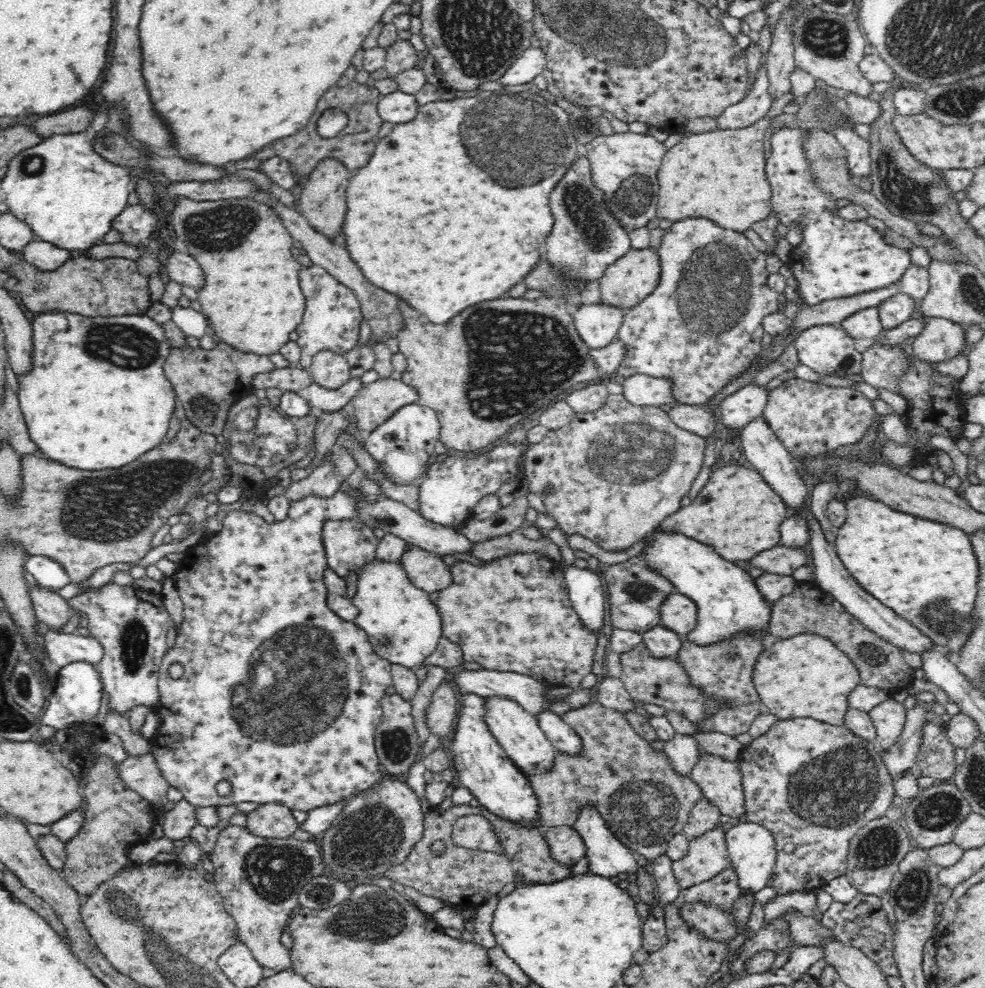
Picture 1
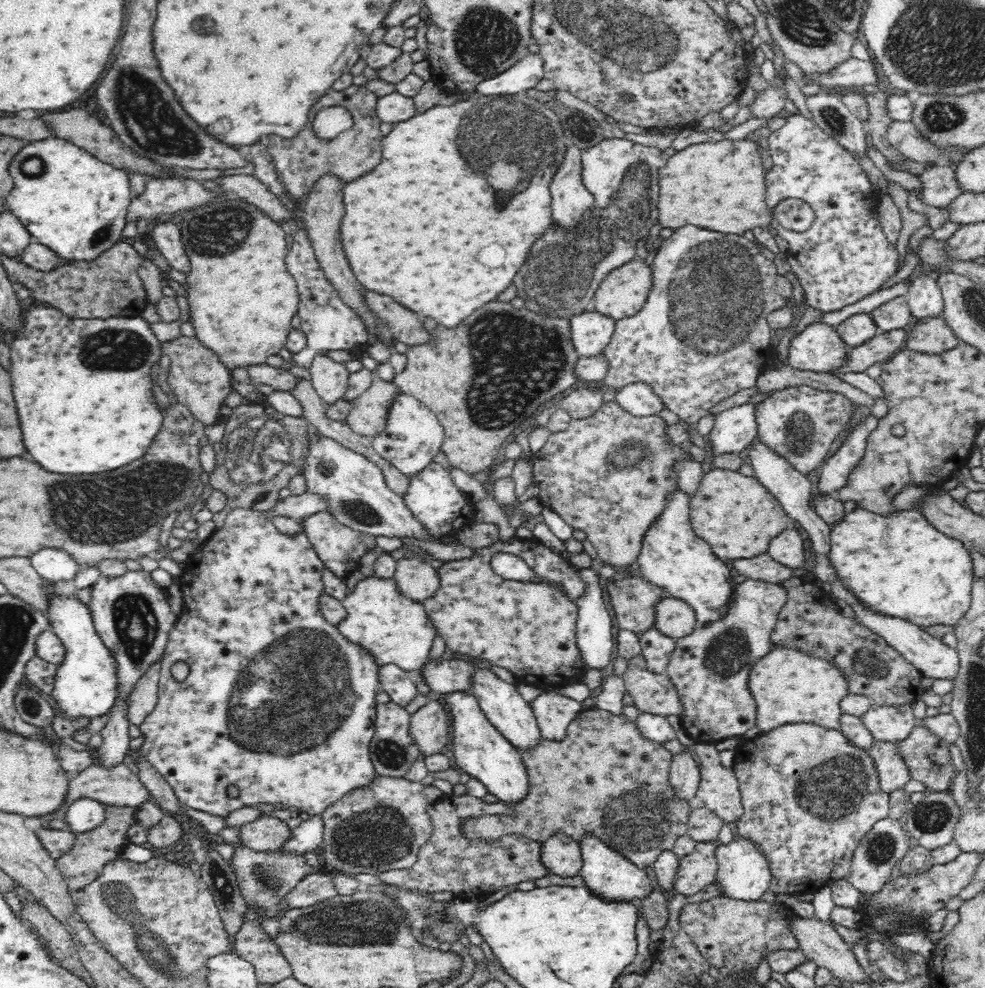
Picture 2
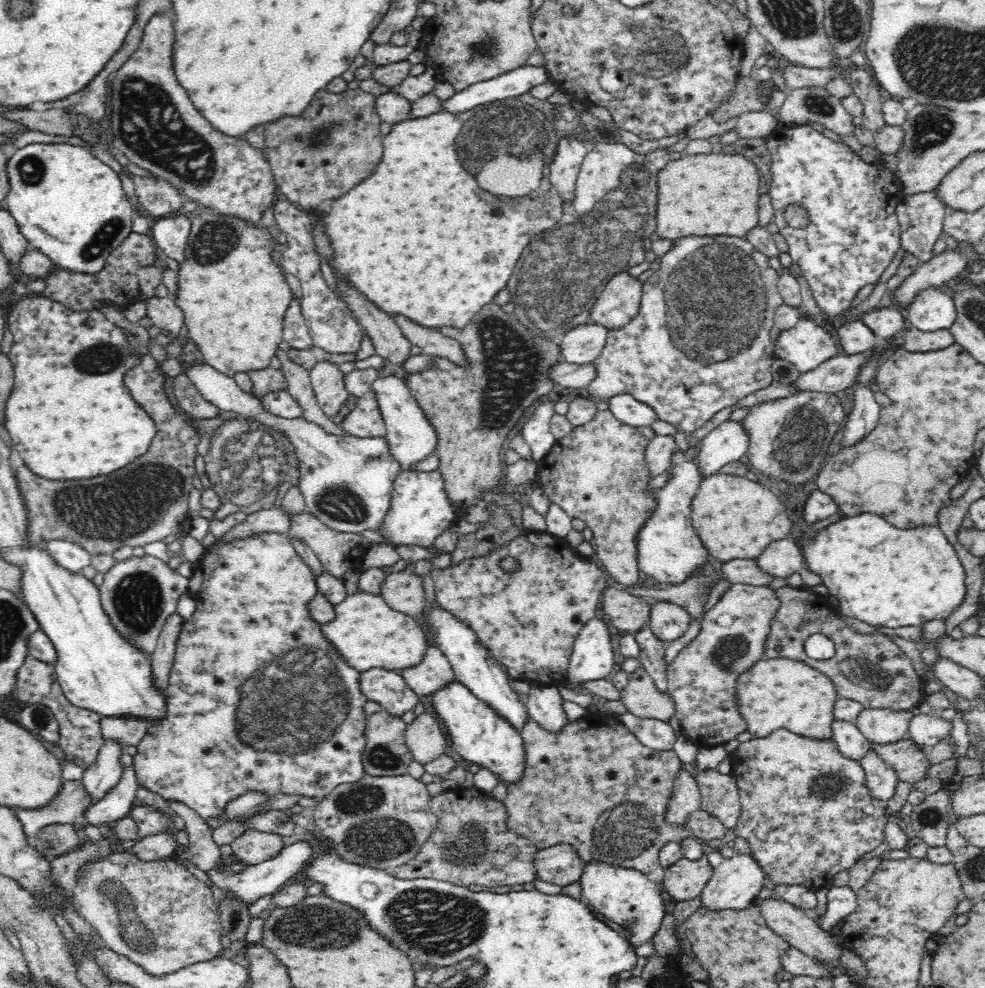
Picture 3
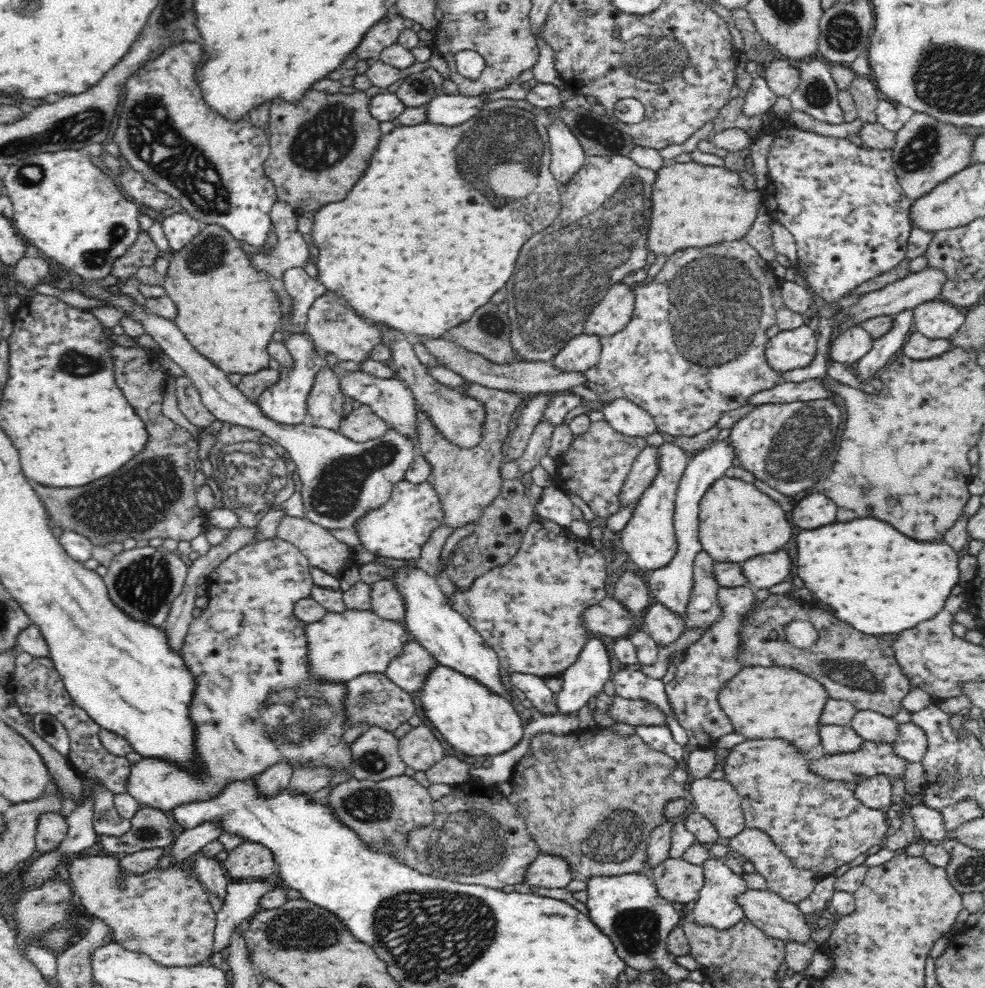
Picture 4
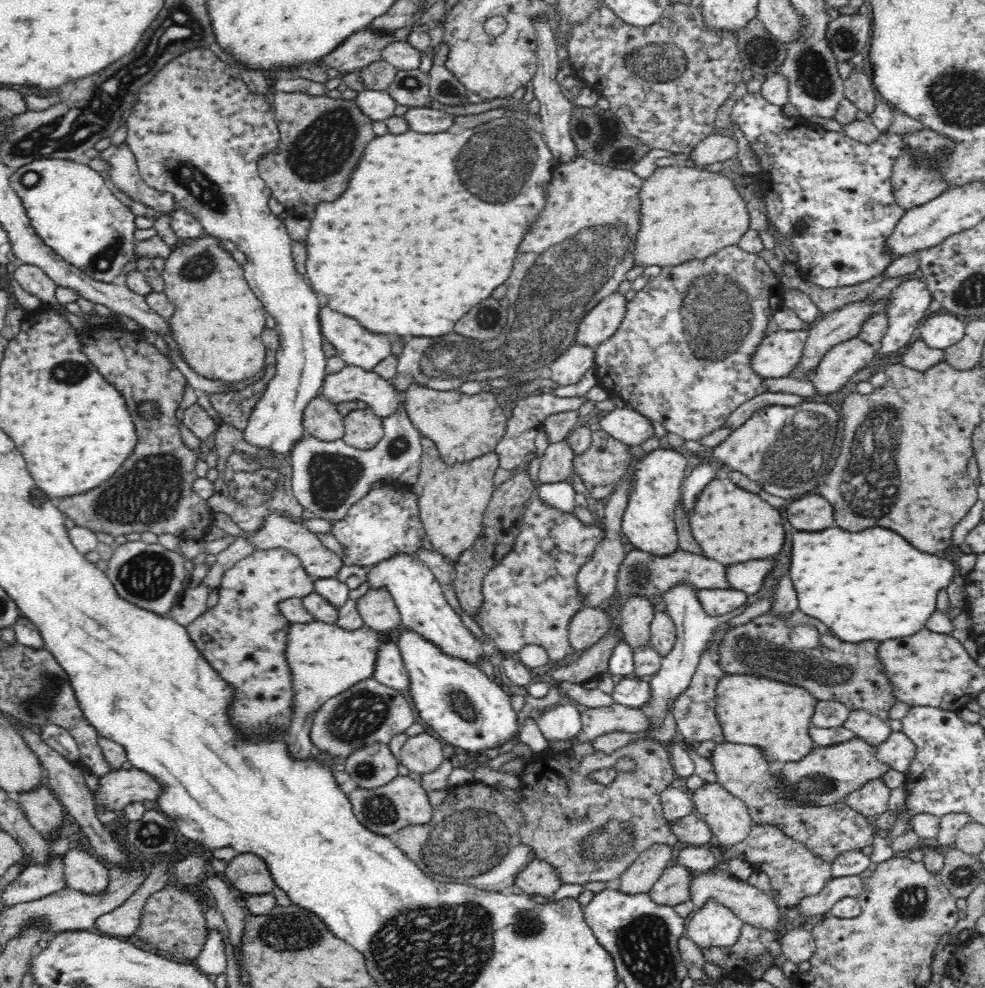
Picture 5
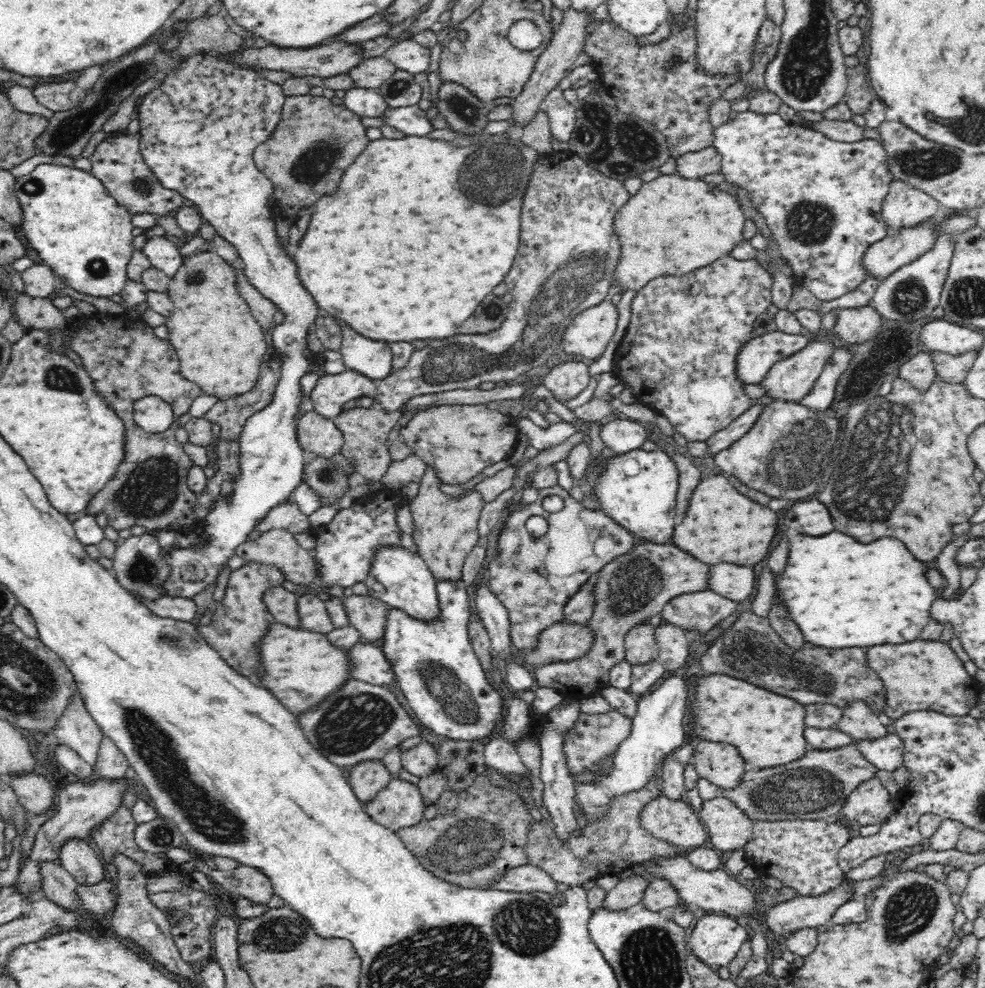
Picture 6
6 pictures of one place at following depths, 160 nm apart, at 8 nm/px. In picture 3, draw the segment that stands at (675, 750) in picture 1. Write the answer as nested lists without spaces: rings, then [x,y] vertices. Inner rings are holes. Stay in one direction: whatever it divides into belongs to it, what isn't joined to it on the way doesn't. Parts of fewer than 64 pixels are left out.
[[[680,769],[672,781],[668,801],[666,821],[685,824],[688,816],[701,809],[701,792],[698,783],[690,772]]]

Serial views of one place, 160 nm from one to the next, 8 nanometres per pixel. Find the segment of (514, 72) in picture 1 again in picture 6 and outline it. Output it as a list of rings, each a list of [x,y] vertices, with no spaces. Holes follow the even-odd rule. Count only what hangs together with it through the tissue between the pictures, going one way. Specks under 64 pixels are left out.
[[[410,105],[400,108],[390,108],[382,116],[384,124],[392,125],[406,135],[425,137],[434,132],[432,122],[428,120],[426,111],[418,105]]]

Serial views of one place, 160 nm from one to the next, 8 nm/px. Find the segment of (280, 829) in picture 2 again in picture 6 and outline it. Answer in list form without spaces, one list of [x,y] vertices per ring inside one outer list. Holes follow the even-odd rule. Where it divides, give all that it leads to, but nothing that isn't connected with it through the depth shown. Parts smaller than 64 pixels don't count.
[[[240,865],[230,870],[218,870],[211,873],[213,883],[219,883],[231,894],[238,895],[256,903],[268,903],[275,894],[272,883],[259,868]]]

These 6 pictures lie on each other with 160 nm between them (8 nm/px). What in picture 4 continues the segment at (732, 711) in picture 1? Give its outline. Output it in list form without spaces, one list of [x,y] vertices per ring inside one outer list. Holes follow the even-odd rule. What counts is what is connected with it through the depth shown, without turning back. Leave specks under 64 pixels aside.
[[[748,586],[720,587],[717,592],[719,606],[723,610],[720,621],[706,626],[702,637],[684,650],[676,667],[674,678],[666,684],[669,703],[677,716],[679,725],[688,735],[688,743],[694,747],[712,748],[724,735],[734,732],[731,719],[721,708],[719,696],[722,690],[742,671],[741,652],[744,651],[744,626],[756,613],[754,589]],[[751,610],[747,619],[742,614]]]

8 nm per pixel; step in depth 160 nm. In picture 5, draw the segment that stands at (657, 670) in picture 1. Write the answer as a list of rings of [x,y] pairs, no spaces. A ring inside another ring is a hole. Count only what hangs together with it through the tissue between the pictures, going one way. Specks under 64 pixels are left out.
[[[612,704],[602,708],[587,708],[581,713],[582,730],[574,741],[592,743],[597,737],[612,732],[650,731],[653,718],[643,708],[629,708],[622,704]]]

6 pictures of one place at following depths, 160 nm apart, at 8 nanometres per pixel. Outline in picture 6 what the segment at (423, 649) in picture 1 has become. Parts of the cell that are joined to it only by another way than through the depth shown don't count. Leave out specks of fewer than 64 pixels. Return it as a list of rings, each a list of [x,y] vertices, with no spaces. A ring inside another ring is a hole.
[[[275,622],[262,644],[262,663],[265,664],[267,676],[262,685],[300,722],[303,715],[314,711],[330,694],[343,688],[353,678],[354,662],[350,649],[334,644],[323,632],[316,632],[302,627],[292,627]]]

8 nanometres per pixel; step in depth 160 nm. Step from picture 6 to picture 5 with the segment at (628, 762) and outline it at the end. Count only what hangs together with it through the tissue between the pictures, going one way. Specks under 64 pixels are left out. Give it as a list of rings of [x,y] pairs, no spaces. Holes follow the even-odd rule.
[[[678,581],[659,594],[662,598],[661,602],[664,602],[665,613],[669,614],[674,621],[676,634],[673,647],[668,654],[661,655],[660,668],[656,674],[652,675],[651,686],[654,699],[643,708],[653,718],[650,732],[656,730],[658,726],[662,726],[669,707],[676,700],[676,695],[684,692],[690,686],[690,680],[694,676],[701,650],[711,640],[714,629],[727,621],[728,617],[725,615],[713,617],[704,610],[700,599],[698,599],[698,590],[699,588],[690,581]]]

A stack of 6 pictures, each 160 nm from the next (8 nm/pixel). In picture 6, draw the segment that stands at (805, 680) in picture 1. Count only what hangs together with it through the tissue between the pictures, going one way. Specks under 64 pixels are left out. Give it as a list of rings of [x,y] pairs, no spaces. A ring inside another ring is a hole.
[[[705,674],[696,682],[693,698],[695,702],[691,709],[695,719],[693,729],[696,735],[702,740],[734,744],[742,752],[742,756],[754,764],[748,766],[749,768],[765,769],[782,766],[802,759],[810,749],[809,743],[803,736],[807,706],[794,697],[789,698],[781,693],[770,692],[769,689],[760,688],[756,684],[732,676]]]

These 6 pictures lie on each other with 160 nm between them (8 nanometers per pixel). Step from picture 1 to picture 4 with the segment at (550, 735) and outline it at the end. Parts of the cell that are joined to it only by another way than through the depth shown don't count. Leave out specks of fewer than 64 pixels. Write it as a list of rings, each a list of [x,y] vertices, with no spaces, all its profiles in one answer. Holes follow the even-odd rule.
[[[515,673],[510,675],[510,680],[514,687],[524,692],[526,699],[532,702],[536,715],[559,714],[556,689],[548,687],[542,677]]]

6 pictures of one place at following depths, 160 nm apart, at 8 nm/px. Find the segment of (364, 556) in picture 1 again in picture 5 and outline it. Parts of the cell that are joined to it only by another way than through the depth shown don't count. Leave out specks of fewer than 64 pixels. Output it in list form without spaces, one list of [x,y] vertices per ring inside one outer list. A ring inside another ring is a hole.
[[[224,512],[217,513],[214,516],[214,525],[224,529],[228,534],[243,537],[254,550],[267,550],[267,548],[276,547],[289,549],[300,557],[302,566],[314,579],[336,577],[338,576],[338,572],[340,572],[340,568],[343,566],[341,556],[338,556],[338,553],[334,553],[328,549],[328,547],[324,546],[322,539],[318,537],[318,533],[310,530],[306,525],[302,524],[302,522],[294,522],[294,520],[292,520],[290,516],[286,516],[286,514],[278,514],[278,512],[276,512],[276,514],[270,513],[267,516],[265,525],[254,532],[244,531],[235,524],[229,514],[224,514]]]

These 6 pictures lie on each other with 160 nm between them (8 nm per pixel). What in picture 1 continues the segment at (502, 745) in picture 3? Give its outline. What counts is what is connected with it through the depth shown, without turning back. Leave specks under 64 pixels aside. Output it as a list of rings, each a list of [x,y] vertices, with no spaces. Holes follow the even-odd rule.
[[[464,693],[460,718],[454,734],[454,742],[448,748],[452,767],[458,770],[456,778],[461,786],[500,820],[519,824],[521,828],[536,829],[541,816],[540,803],[531,782],[507,758],[485,721],[487,697]]]

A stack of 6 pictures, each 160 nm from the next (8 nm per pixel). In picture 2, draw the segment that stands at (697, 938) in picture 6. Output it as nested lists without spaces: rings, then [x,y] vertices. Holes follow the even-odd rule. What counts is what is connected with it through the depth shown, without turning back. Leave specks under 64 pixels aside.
[[[740,834],[733,836],[728,844],[718,843],[718,874],[716,881],[722,883],[722,894],[738,900],[760,900],[762,894],[769,890],[772,880],[770,861],[764,853],[764,847],[754,839]]]

